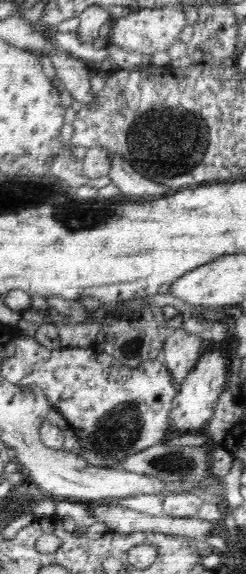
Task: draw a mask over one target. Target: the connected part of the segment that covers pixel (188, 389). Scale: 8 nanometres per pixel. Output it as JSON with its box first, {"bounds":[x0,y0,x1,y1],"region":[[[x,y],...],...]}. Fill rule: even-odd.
{"bounds":[168,346,230,436],"region":[[[215,346],[201,354],[194,370],[190,371],[184,382],[178,388],[173,408],[168,416],[170,436],[186,434],[198,430],[212,418],[220,394],[228,386],[230,377],[230,362],[226,356]]]}

